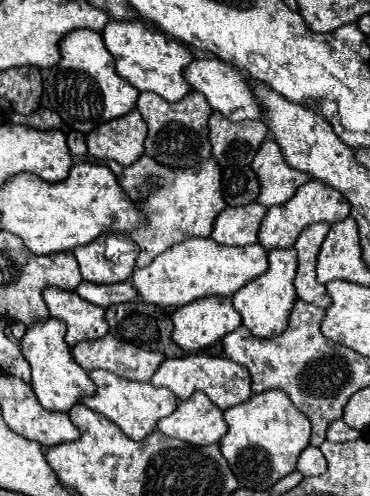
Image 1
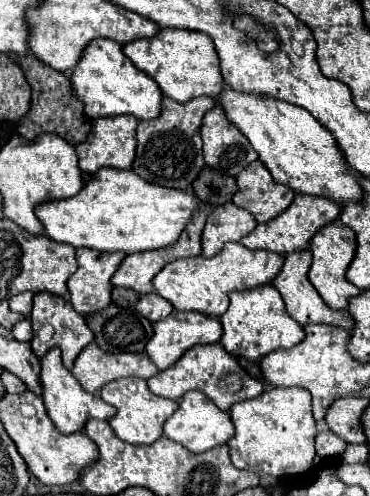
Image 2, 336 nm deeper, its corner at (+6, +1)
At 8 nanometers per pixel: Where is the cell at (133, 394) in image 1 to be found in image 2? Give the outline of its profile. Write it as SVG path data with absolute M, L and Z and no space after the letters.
M122 378L122 380L114 380L110 384L106 384L100 390L100 396L104 402L116 406L116 414L108 420L108 424L112 426L114 434L128 442L128 444L152 444L162 436L162 426L164 422L176 412L178 402L176 400L168 400L162 396L156 396L148 390L146 380L140 378Z

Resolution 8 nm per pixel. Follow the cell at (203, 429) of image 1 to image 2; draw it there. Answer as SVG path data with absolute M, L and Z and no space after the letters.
M188 392L186 396L182 396L178 410L164 424L164 436L182 444L190 452L208 452L220 444L226 444L232 434L234 434L234 424L228 412L214 406L214 402L206 398L206 394L202 392Z

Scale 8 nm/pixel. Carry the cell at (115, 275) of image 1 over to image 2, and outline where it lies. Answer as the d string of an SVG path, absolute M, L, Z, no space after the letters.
M78 248L78 270L68 278L70 302L74 310L88 316L104 310L112 304L112 274L124 260L124 252L98 252L90 248Z

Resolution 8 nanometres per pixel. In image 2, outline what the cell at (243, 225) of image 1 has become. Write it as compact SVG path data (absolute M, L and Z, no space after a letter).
M232 202L214 208L208 214L204 232L202 232L202 256L216 256L226 242L238 242L256 228L256 220L244 208L234 206Z

